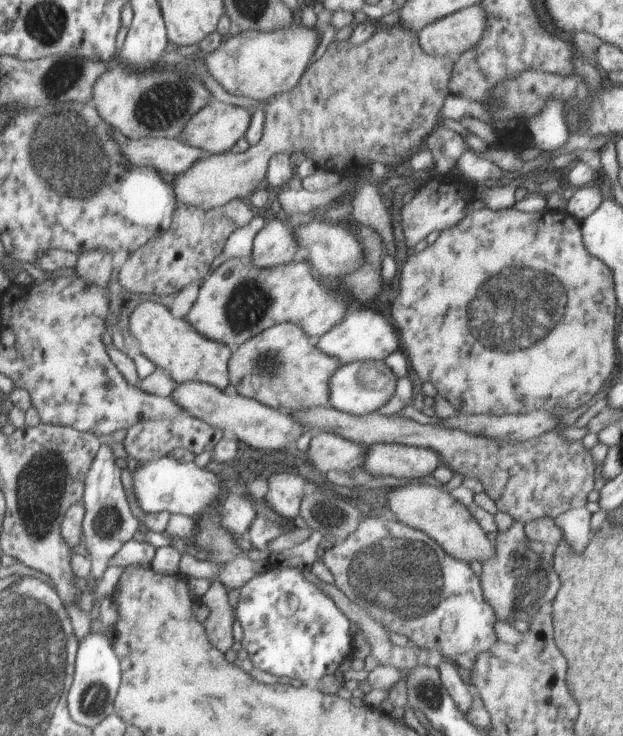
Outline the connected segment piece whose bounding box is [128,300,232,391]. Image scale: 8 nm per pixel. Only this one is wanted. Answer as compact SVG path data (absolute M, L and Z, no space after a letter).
M152 300L143 301L130 315L128 328L128 334L132 334L139 343L140 354L152 360L157 369L167 372L177 384L200 382L215 386L221 391L230 384L230 348L215 340L208 340L207 336L196 332L195 327L186 322L186 319L174 318L166 306Z

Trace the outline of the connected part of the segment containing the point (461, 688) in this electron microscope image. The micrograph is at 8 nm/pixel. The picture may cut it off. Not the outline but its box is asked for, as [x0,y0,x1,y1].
[437,657,474,716]

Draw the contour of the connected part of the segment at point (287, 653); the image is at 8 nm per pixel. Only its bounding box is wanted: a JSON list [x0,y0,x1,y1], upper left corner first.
[234,565,352,684]

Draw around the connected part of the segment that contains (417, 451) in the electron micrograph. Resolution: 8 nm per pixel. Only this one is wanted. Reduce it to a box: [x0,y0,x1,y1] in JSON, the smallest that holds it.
[361,444,441,478]

